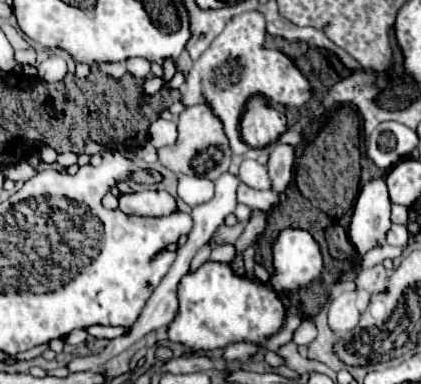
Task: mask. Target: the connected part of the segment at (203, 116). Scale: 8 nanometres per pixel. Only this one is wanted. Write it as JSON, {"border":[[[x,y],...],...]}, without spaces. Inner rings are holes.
{"border":[[[198,104],[192,108],[186,108],[178,116],[178,138],[172,146],[158,148],[158,160],[172,170],[174,174],[192,174],[192,176],[204,176],[208,180],[218,180],[230,166],[232,150],[228,148],[228,138],[224,136],[224,130],[220,128],[220,120],[208,112],[208,106]]]}

